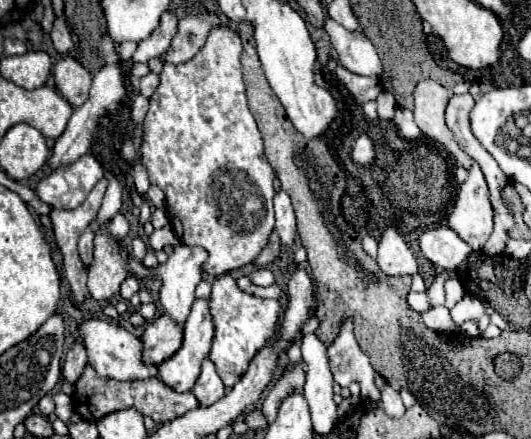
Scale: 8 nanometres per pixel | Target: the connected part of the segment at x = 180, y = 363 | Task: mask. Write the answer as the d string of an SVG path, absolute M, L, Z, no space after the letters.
M195 300L191 314L185 322L185 330L183 330L183 346L159 366L159 374L161 380L171 386L177 392L187 392L195 386L195 380L199 378L201 372L201 362L209 356L209 348L213 342L213 334L215 334L215 326L213 326L213 318L209 312L209 300Z

